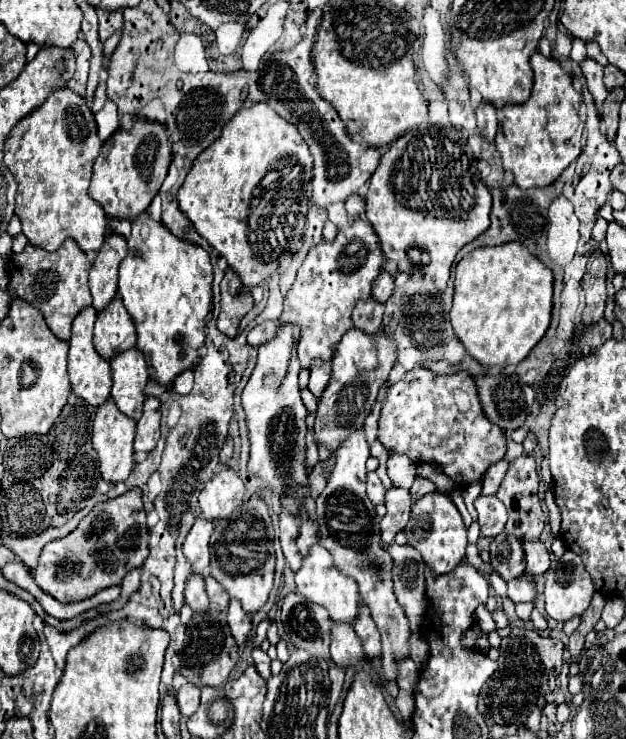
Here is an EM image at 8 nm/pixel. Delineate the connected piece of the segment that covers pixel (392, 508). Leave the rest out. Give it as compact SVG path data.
M391 487L387 491L387 515L381 519L381 541L389 545L393 537L405 529L411 511L411 493L403 487Z

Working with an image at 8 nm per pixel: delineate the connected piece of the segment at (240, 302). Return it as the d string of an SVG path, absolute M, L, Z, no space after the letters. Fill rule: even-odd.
M227 269L221 281L221 313L217 321L219 331L227 337L235 337L241 319L251 311L251 307L251 289L243 285L241 277L233 269Z

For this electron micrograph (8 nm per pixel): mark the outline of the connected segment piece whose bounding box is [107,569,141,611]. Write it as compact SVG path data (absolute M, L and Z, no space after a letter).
M133 569L131 573L127 573L127 577L125 577L125 579L123 579L123 583L121 583L121 587L123 587L123 591L121 591L121 597L119 597L115 603L107 605L107 609L115 611L115 609L121 609L121 607L125 607L125 603L129 601L131 593L139 589L139 583L141 583L141 569Z

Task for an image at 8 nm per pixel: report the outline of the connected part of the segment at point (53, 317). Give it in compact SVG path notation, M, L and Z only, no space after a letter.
M67 239L55 253L49 253L35 245L27 245L23 253L19 255L13 253L7 263L9 287L13 289L13 295L37 307L43 313L45 323L51 327L51 331L63 341L71 337L71 323L77 317L77 313L91 305L87 285L89 269L91 263L87 255L71 239Z

